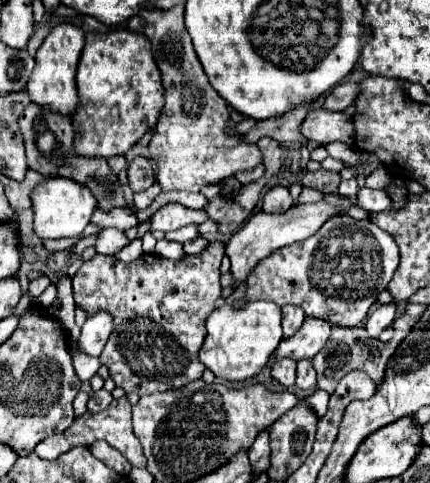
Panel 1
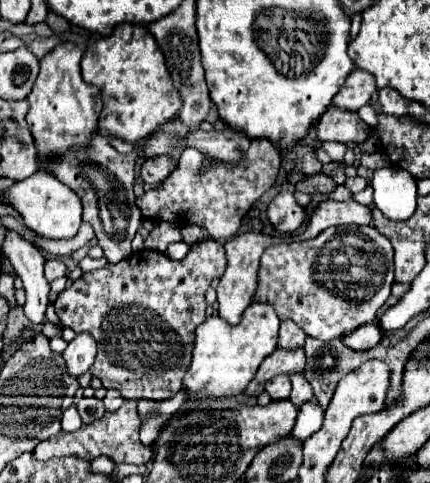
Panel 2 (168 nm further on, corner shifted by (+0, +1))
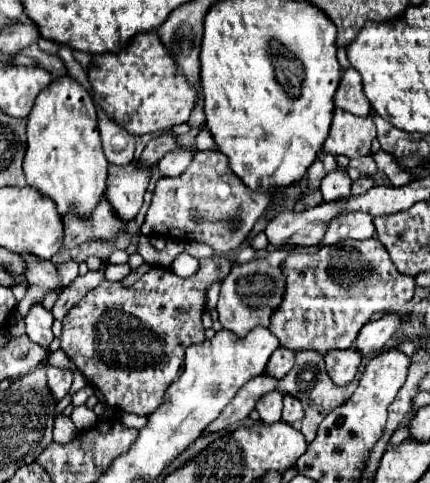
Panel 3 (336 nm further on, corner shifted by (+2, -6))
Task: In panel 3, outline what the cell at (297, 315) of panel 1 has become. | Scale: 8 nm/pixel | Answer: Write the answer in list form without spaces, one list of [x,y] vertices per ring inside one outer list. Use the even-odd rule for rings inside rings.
[[[277,347],[275,353],[271,355],[269,363],[267,363],[265,373],[275,375],[275,379],[281,379],[281,377],[285,377],[289,373],[293,363],[295,363],[295,353],[291,349],[287,349],[287,347]]]

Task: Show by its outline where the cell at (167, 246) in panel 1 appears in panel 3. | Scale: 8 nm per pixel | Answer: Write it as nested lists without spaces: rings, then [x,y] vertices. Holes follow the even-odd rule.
[[[179,253],[179,255],[175,257],[175,261],[171,263],[171,271],[175,271],[175,273],[181,275],[181,277],[193,275],[193,273],[197,271],[197,267],[199,267],[199,261],[197,261],[195,257],[187,255],[187,253]]]

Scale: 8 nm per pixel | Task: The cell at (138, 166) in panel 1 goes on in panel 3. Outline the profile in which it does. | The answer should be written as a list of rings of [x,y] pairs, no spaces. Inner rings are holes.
[[[173,151],[171,155],[165,155],[165,159],[157,163],[157,167],[163,177],[177,177],[189,167],[191,159],[193,159],[193,153],[189,151]]]

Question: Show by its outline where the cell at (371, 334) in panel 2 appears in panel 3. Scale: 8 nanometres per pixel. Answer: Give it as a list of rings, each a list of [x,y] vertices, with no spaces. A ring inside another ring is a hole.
[[[351,347],[351,349],[333,349],[325,355],[327,371],[331,371],[331,379],[335,379],[335,383],[339,383],[339,385],[349,383],[357,375],[361,359],[363,357],[359,355],[359,351],[355,347]]]

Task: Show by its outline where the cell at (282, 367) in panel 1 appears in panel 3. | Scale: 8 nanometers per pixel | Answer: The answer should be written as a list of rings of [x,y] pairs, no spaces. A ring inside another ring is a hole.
[[[269,391],[267,395],[263,395],[255,407],[261,415],[261,421],[265,423],[275,423],[281,419],[281,409],[283,409],[283,393]]]

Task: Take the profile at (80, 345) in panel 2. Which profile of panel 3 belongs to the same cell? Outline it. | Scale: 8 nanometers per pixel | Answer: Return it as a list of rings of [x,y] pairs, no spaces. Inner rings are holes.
[[[47,365],[47,379],[49,379],[49,387],[55,395],[55,399],[63,399],[73,383],[73,369],[65,369],[65,367],[53,367]]]

